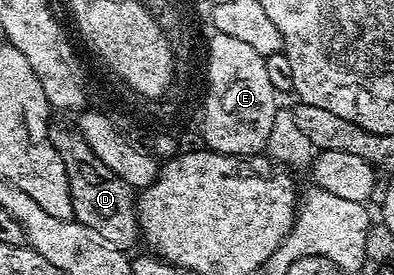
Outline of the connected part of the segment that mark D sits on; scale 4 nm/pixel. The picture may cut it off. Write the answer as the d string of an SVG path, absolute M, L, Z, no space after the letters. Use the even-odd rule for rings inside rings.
M52 117L47 123L47 135L49 144L57 148L57 156L61 156L61 164L65 164L65 172L69 176L74 219L93 228L93 232L98 232L119 250L131 252L135 241L138 243L141 238L136 191L97 158L93 148L89 148L89 144L85 142L85 136L79 131L78 125L67 118L70 117Z

